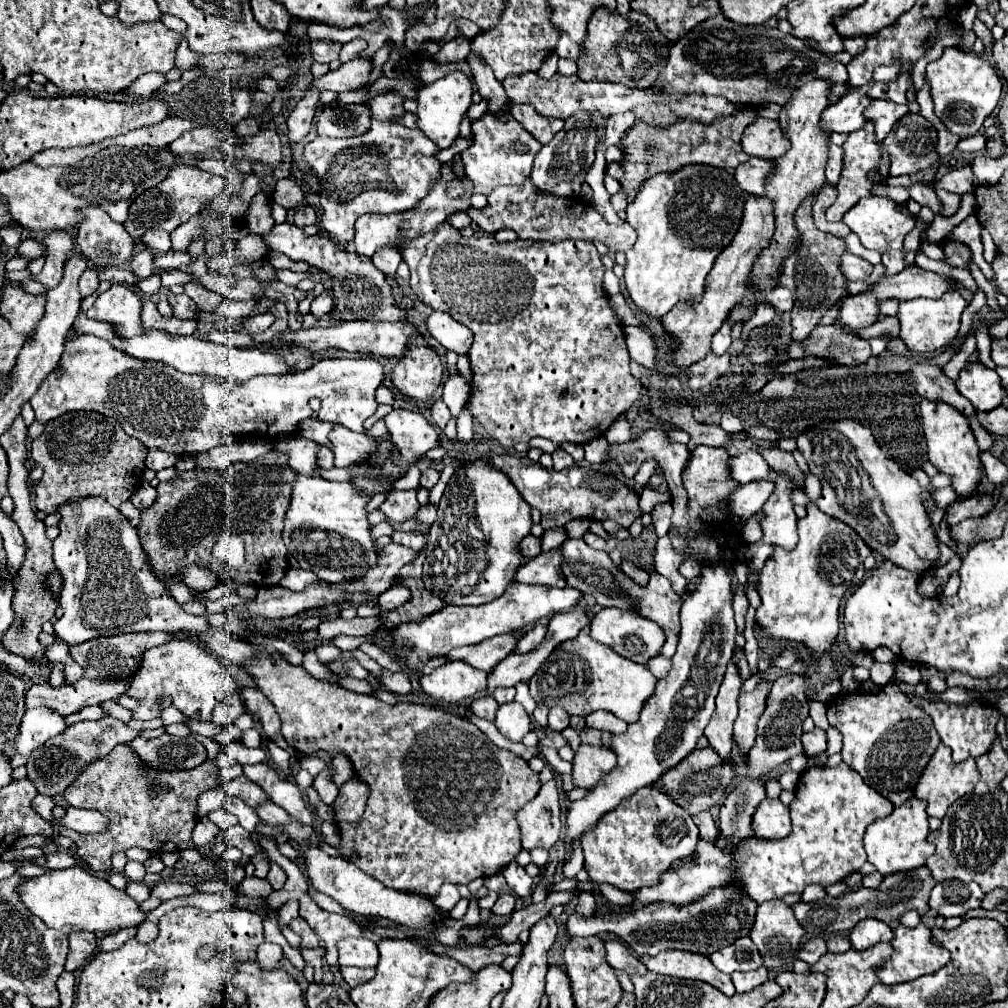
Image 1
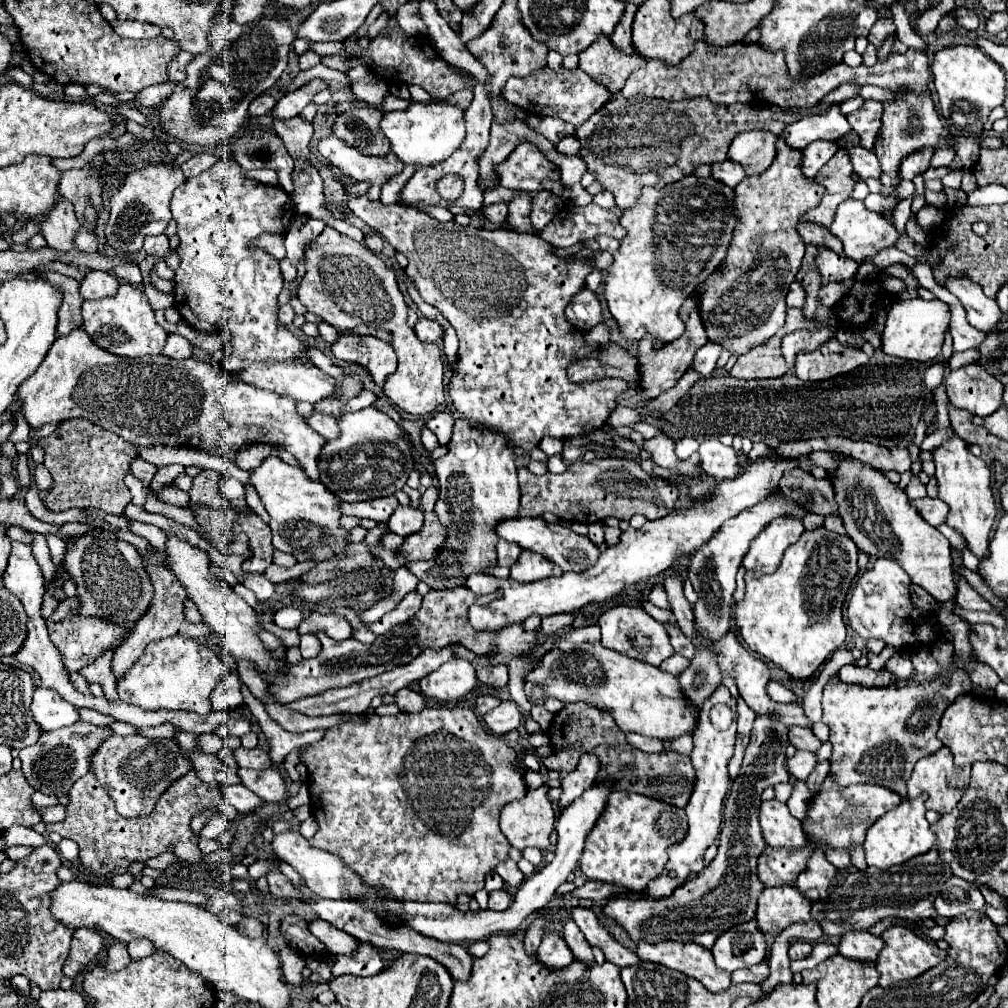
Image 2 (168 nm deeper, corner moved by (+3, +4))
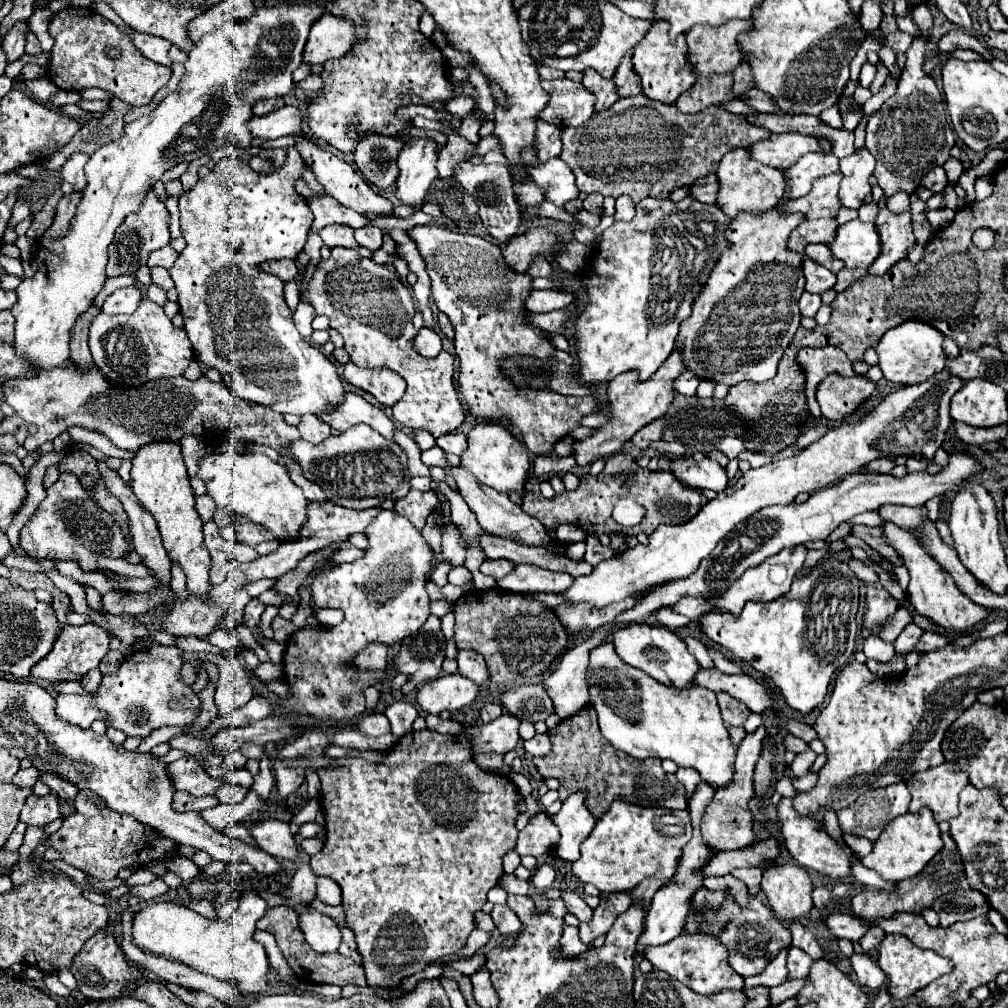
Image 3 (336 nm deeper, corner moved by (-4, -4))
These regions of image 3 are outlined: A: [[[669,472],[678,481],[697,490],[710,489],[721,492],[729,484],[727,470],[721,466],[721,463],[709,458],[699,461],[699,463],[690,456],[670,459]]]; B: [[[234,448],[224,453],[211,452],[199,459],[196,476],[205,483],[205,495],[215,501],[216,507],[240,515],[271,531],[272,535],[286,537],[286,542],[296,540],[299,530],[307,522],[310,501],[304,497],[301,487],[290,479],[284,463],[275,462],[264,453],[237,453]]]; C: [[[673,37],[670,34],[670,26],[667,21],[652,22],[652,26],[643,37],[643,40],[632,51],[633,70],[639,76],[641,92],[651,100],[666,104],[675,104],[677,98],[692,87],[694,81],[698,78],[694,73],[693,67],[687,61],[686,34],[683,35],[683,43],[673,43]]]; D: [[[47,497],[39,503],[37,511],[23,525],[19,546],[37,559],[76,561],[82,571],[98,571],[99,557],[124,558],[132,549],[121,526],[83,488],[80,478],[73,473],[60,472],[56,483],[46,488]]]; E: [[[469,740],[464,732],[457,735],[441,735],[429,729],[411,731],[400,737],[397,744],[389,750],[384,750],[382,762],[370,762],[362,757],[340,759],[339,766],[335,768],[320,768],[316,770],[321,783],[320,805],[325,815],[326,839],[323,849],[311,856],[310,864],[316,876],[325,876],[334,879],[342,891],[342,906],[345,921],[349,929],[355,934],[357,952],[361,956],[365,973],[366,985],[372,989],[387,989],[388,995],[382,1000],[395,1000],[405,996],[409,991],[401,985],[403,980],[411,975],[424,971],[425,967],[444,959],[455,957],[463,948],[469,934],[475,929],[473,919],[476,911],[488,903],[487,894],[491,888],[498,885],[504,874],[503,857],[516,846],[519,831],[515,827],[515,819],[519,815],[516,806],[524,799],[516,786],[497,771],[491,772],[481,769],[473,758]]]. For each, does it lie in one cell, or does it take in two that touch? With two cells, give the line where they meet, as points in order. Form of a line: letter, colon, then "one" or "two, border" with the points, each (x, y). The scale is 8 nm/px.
A: one
B: one
C: one
D: one
E: one

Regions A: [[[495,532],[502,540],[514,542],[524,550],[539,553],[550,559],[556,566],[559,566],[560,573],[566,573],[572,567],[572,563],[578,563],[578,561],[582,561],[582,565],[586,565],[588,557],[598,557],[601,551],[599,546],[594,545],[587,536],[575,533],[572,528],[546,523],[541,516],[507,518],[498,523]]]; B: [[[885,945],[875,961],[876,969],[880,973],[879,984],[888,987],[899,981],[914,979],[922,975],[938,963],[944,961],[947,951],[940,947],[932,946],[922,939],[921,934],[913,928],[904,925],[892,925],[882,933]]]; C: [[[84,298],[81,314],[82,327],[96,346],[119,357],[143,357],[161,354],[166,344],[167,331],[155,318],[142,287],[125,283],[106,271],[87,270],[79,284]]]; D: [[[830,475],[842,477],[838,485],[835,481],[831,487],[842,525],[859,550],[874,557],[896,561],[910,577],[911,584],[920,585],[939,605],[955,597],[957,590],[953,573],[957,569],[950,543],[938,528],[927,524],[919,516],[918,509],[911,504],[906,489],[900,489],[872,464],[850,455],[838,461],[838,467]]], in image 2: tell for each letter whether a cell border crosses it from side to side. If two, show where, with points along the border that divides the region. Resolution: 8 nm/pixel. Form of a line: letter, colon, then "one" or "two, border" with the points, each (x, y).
A: one
B: one
C: two, border (120, 281), (116, 292), (112, 295), (85, 300)
D: one

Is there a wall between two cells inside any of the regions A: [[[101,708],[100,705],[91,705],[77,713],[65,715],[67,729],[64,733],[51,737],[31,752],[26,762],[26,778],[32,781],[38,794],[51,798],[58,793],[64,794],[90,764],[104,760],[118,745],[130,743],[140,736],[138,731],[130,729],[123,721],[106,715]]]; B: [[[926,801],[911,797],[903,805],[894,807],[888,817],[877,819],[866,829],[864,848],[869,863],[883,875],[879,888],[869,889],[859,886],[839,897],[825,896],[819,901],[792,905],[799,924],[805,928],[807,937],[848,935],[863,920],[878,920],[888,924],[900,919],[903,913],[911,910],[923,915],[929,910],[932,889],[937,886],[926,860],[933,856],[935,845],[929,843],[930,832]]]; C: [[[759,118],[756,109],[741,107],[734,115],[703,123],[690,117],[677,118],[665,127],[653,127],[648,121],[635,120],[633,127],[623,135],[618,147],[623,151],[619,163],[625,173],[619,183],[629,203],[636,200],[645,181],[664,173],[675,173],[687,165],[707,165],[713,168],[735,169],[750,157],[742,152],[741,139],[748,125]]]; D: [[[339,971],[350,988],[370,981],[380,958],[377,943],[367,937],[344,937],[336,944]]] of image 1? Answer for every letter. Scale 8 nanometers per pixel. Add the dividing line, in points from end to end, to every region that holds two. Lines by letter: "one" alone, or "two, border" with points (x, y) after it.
A: two, border (105, 714), (94, 720), (81, 719), (67, 727)
B: two, border (925, 865), (891, 872), (884, 876)
C: one
D: two, border (340, 967), (349, 965), (358, 967), (373, 966), (375, 968)

